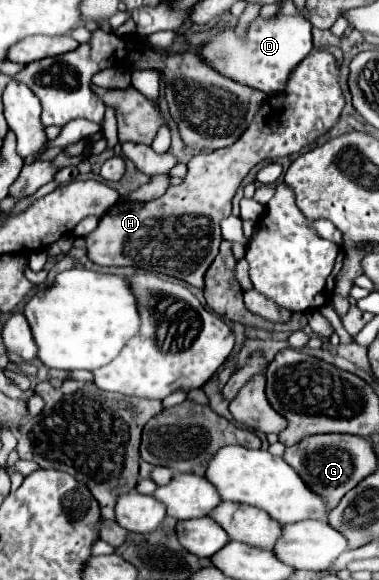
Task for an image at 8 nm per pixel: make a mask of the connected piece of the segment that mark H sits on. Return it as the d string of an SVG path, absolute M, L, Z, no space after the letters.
M317 50L315 54L309 54L305 60L301 60L295 70L291 72L285 90L271 94L261 104L255 120L249 124L249 128L241 134L241 138L227 148L209 152L209 154L197 154L187 164L187 176L179 186L169 186L167 192L151 202L131 202L131 200L119 200L115 206L111 206L99 220L99 226L85 236L87 242L87 254L89 260L99 266L131 266L141 268L157 274L167 274L173 278L179 278L195 288L203 288L203 276L209 268L209 264L219 254L221 244L221 220L231 214L231 200L241 186L243 178L251 172L253 166L265 160L279 160L283 156L301 152L309 144L313 144L319 136L327 134L341 118L345 106L345 96L339 86L339 64L335 56L327 50Z

